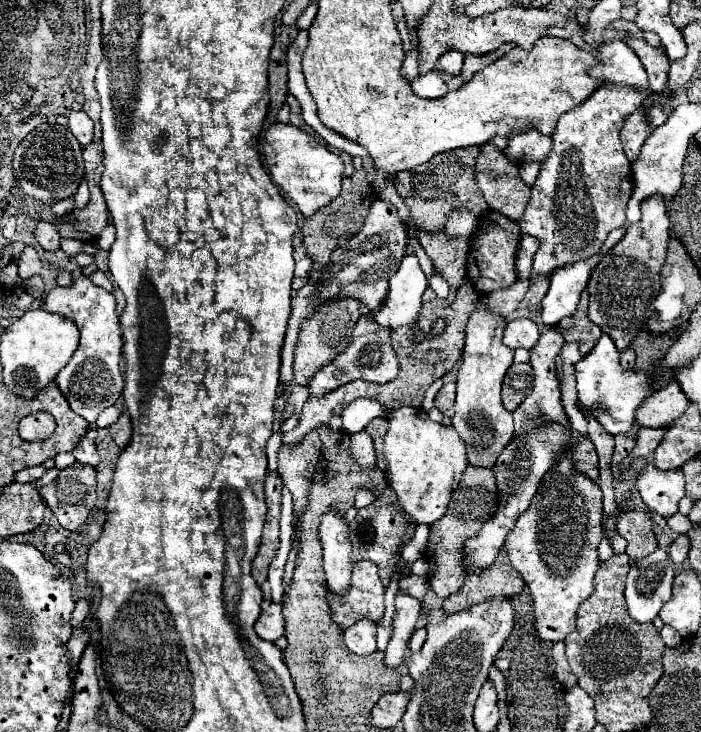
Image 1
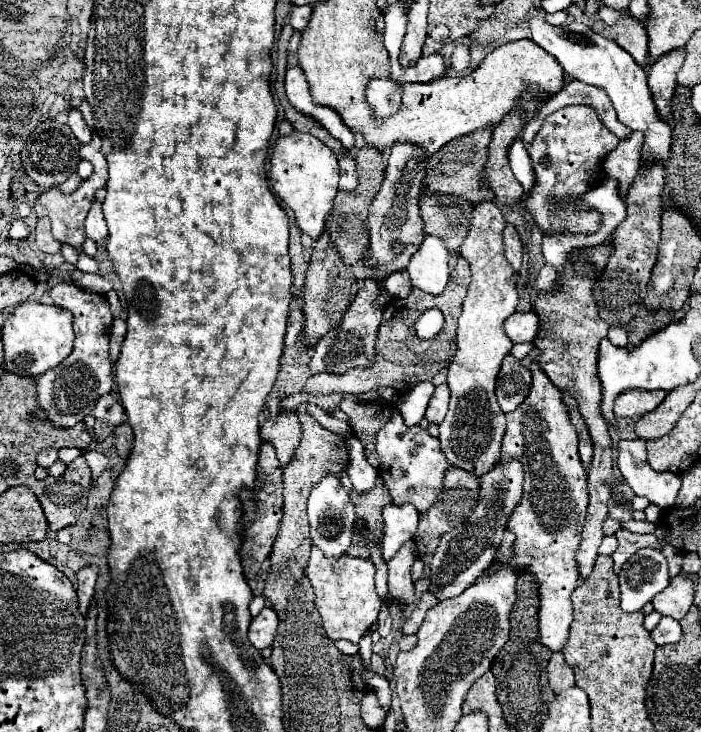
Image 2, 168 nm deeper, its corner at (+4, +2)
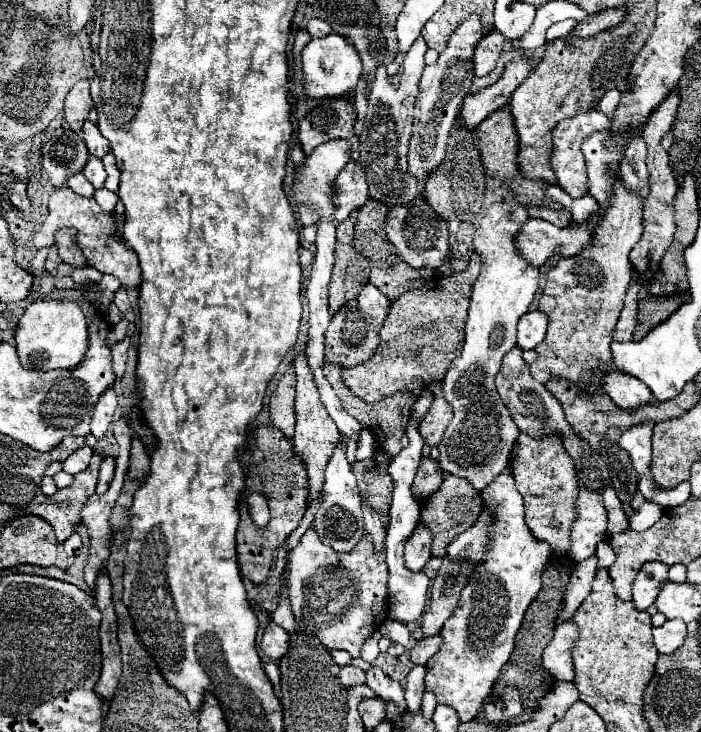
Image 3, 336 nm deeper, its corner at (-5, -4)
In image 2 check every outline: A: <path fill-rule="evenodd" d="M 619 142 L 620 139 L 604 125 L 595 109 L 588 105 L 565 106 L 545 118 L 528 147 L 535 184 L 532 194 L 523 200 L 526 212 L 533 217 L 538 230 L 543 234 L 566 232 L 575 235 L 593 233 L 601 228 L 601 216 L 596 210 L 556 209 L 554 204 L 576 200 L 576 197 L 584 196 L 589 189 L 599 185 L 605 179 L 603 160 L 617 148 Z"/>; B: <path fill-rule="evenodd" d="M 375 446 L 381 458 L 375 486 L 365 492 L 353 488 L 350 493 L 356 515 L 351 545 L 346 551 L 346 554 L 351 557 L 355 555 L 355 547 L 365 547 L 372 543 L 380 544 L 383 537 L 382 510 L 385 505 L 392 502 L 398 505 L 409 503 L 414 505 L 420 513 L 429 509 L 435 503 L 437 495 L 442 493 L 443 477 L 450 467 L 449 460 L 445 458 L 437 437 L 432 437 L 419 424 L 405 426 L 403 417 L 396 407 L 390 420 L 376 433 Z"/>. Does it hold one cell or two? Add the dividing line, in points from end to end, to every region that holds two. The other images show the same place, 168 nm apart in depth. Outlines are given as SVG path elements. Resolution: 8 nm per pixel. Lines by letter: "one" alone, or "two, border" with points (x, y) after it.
A: one
B: two, border (379, 474), (386, 488), (392, 501)

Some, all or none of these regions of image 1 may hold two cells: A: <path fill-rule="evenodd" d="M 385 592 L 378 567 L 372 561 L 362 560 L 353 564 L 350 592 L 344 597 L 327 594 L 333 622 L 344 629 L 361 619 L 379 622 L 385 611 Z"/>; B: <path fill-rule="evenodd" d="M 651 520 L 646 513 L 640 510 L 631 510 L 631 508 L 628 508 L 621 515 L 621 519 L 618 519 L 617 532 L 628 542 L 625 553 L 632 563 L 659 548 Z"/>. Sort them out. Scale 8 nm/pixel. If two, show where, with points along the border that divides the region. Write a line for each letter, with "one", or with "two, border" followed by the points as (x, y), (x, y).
A: one
B: one

